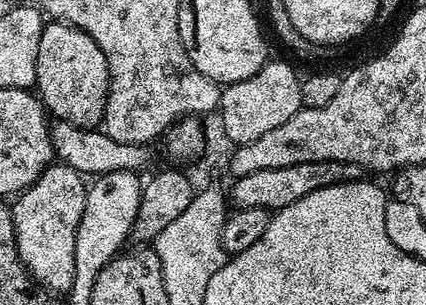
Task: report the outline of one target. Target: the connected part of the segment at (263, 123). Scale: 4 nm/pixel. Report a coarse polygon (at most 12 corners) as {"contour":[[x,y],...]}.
{"contour":[[266,61],[229,83],[222,130],[243,146],[292,120],[303,104],[300,74]]}

